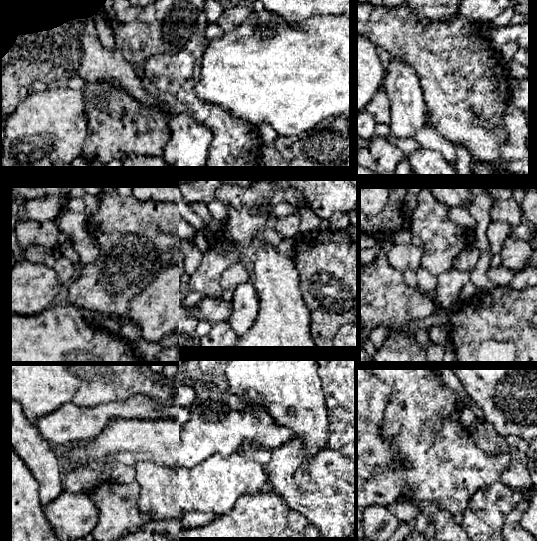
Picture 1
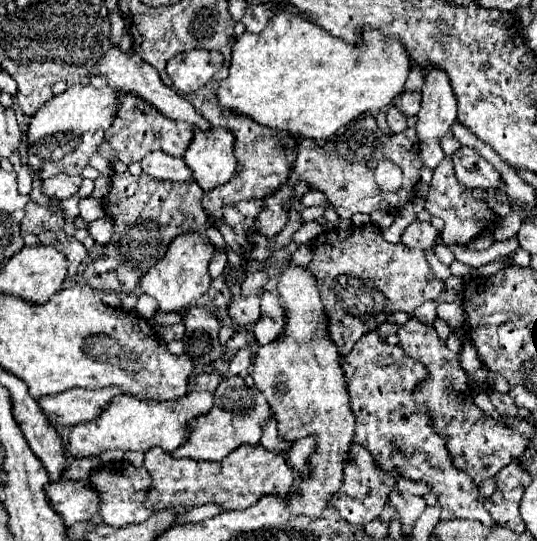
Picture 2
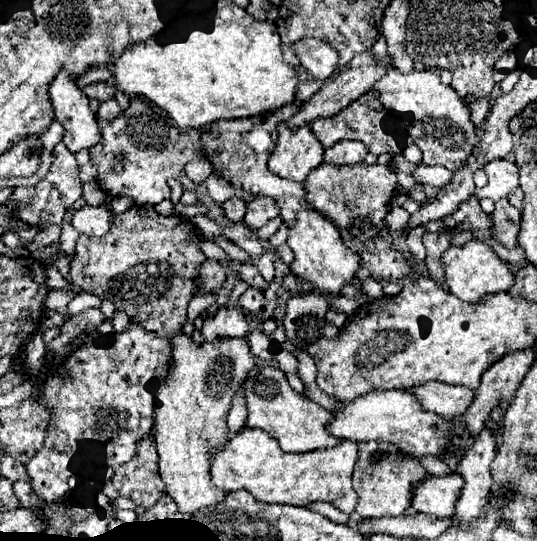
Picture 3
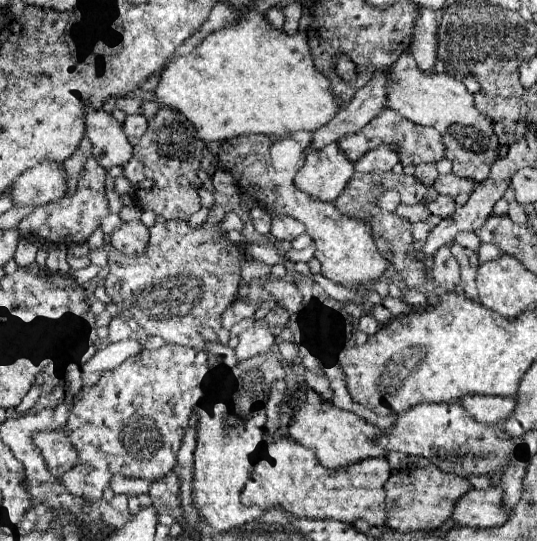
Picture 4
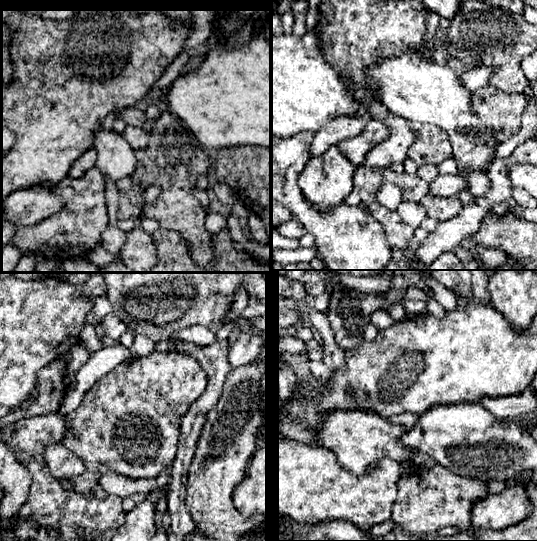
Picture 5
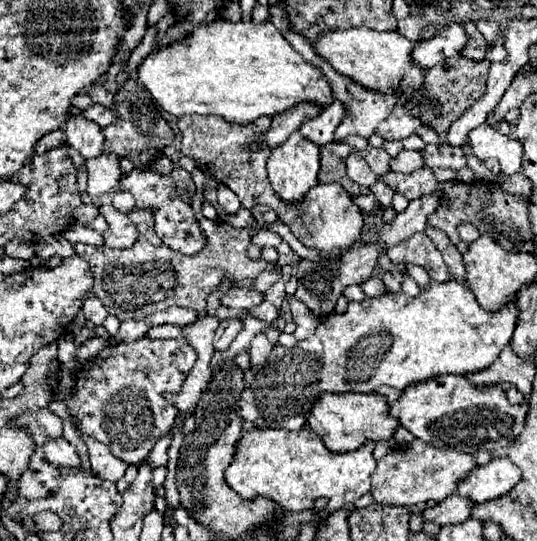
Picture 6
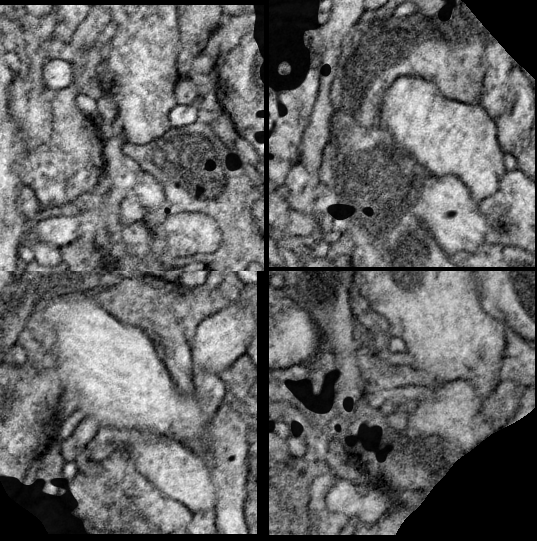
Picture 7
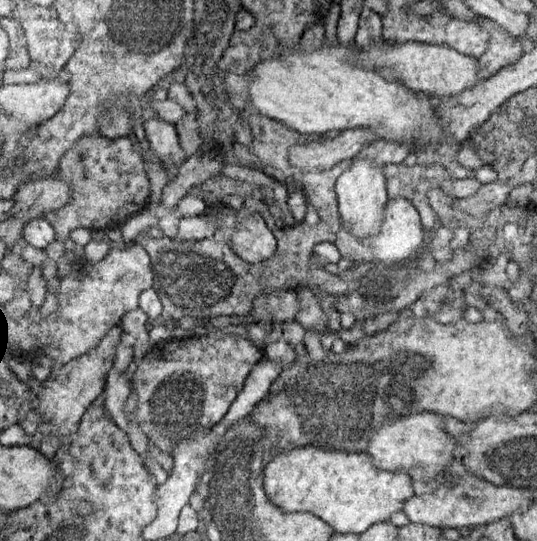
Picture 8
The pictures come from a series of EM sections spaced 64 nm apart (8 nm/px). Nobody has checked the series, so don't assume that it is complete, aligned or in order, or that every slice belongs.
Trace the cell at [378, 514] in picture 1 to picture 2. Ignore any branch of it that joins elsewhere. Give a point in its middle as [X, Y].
[408, 506]

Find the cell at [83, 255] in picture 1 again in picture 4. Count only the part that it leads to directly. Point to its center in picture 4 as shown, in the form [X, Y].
[420, 232]

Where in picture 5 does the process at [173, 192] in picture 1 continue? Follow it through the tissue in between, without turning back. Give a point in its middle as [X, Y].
[393, 150]

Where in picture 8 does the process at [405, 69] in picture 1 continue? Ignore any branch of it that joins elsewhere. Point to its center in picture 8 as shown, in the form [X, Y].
[162, 137]

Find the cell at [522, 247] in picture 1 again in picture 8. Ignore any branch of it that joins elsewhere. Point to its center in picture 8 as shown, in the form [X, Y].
[37, 234]

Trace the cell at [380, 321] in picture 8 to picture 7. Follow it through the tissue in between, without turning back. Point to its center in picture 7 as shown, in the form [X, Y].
[340, 254]

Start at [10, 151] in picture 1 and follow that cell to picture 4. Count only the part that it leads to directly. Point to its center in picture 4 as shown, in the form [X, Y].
[441, 101]

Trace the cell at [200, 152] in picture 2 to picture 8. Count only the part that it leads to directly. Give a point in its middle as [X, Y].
[362, 197]

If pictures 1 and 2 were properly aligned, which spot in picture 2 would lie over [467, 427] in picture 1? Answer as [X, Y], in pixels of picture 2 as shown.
[489, 403]

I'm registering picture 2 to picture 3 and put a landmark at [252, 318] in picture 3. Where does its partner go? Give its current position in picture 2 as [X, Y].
[252, 330]

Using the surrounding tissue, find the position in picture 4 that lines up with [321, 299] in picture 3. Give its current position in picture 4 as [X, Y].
[353, 310]

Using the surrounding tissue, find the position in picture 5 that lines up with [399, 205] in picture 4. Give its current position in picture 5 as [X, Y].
[403, 203]

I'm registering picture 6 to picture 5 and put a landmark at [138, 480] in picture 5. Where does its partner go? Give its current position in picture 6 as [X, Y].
[131, 463]

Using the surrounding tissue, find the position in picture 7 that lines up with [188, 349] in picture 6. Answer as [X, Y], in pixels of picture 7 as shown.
[278, 145]

